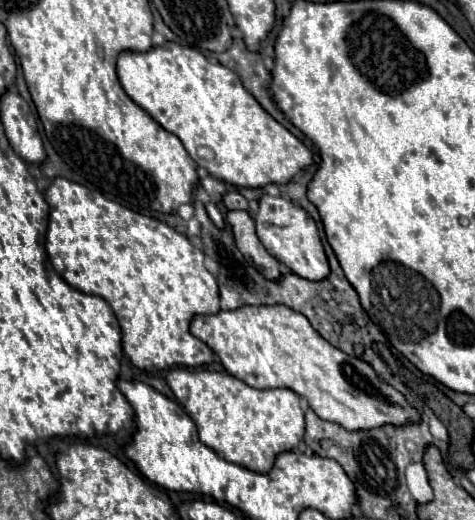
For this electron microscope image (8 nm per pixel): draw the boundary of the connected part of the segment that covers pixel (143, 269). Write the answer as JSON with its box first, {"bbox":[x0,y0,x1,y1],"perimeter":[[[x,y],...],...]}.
{"bbox":[43,178,219,372],"perimeter":[[[55,178],[55,180],[51,182],[51,186],[43,192],[43,196],[45,196],[45,200],[47,200],[49,208],[51,208],[51,212],[49,212],[49,228],[47,228],[47,244],[45,244],[45,248],[47,248],[47,254],[49,254],[49,258],[51,258],[53,268],[55,268],[57,274],[59,274],[65,282],[69,282],[73,288],[77,288],[77,290],[81,290],[81,292],[85,292],[85,294],[101,296],[101,298],[105,298],[105,300],[109,302],[109,306],[113,308],[113,312],[115,312],[115,316],[117,316],[117,320],[119,320],[119,326],[121,326],[123,352],[125,352],[125,356],[127,356],[137,368],[147,370],[147,372],[159,372],[159,370],[171,368],[171,366],[191,366],[191,368],[193,368],[193,366],[201,366],[201,364],[213,362],[213,352],[211,352],[211,348],[189,334],[189,320],[191,320],[191,316],[195,316],[195,314],[215,314],[215,312],[219,312],[217,280],[215,280],[215,276],[205,268],[205,264],[203,264],[205,256],[201,254],[201,250],[195,248],[195,246],[189,242],[187,236],[175,232],[171,226],[167,226],[165,222],[161,222],[161,220],[157,220],[157,218],[151,218],[151,216],[143,216],[143,214],[139,214],[139,212],[133,212],[133,210],[121,206],[119,202],[113,202],[113,200],[105,198],[99,190],[91,192],[89,188],[85,188],[85,186],[77,184],[77,182],[71,182],[71,180],[67,180],[67,178]]]}

